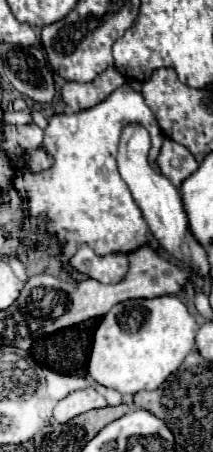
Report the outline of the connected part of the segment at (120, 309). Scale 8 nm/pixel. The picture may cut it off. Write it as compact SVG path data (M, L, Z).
M165 295L157 299L131 299L117 303L99 323L95 331L93 351L89 359L89 375L103 387L115 389L121 395L135 395L139 391L153 391L165 383L165 379L179 369L183 359L195 347L195 331L197 323L187 307L175 295Z

